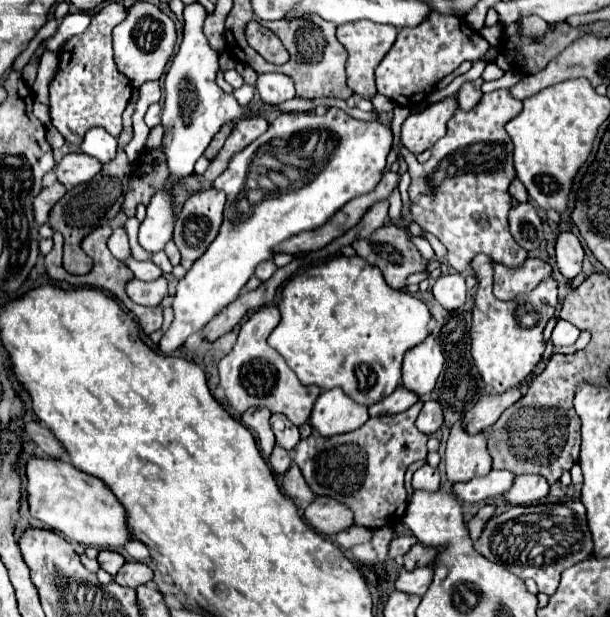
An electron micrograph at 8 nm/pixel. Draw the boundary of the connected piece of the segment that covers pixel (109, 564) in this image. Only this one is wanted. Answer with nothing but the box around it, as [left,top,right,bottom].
[98,549,124,577]

